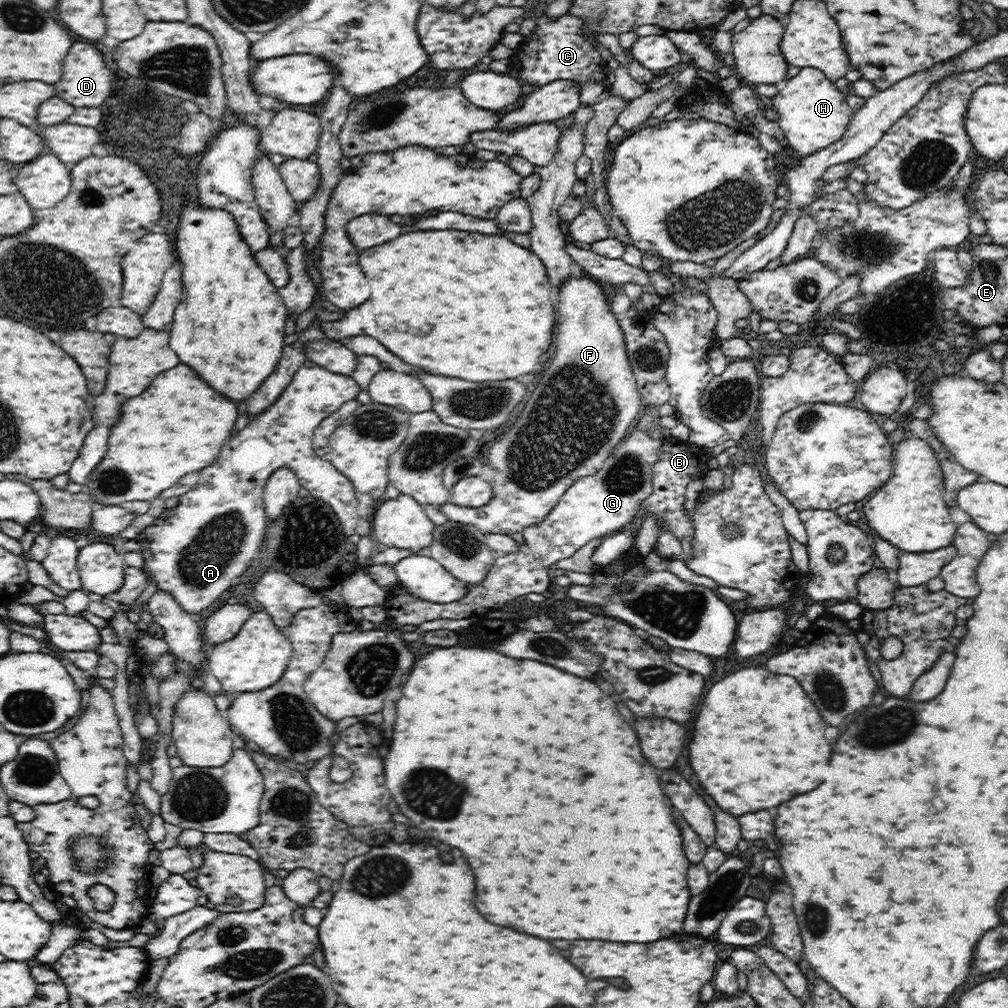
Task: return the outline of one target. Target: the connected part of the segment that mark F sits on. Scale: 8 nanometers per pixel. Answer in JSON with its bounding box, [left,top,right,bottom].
[439,273,643,535]

